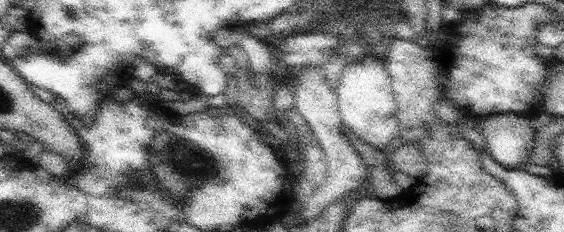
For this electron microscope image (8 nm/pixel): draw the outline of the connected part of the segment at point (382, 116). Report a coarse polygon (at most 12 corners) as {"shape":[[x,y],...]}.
{"shape":[[354,60],[335,90],[343,126],[383,148],[398,134],[391,74]]}

